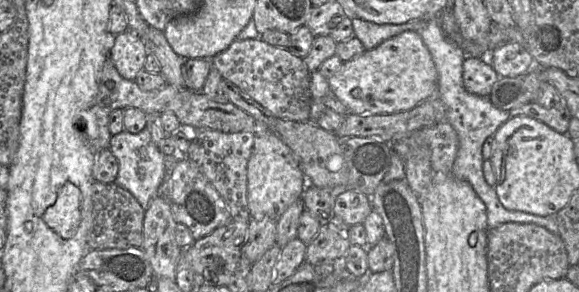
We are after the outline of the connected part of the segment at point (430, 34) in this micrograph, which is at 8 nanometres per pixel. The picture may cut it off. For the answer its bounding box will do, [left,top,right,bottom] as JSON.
[352,17,559,235]

